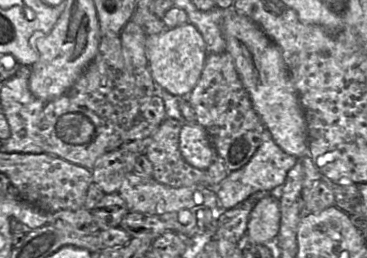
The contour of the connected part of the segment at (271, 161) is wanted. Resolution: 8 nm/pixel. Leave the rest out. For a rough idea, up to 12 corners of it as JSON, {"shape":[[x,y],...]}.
{"shape":[[268,129],[242,168],[215,188],[224,209],[278,191],[296,157]]}

